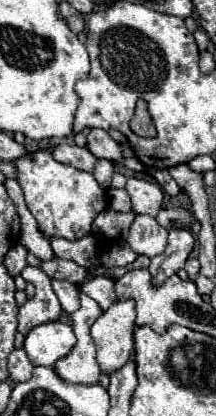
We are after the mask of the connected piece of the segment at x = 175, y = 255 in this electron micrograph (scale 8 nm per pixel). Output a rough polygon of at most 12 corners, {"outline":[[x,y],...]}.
{"outline":[[172,228],[168,246],[154,256],[148,270],[162,286],[184,268],[194,248],[188,230]]}

